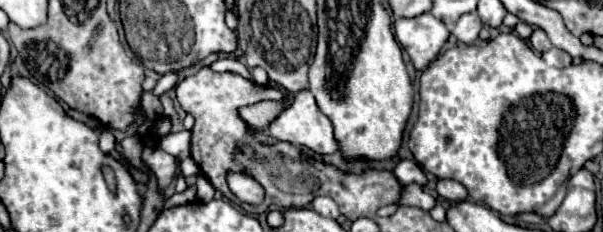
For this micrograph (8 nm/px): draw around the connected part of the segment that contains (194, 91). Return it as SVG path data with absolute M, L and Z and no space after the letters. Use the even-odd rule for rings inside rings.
M201 68L197 74L183 78L177 86L177 100L187 114L193 114L195 126L191 130L191 156L213 184L229 200L229 186L225 182L227 170L233 168L233 158L237 154L239 142L249 142L249 126L237 116L241 106L255 104L259 100L283 100L283 94L273 86L259 86L251 80L245 80L233 72L213 72L211 68ZM249 136L249 138L247 138Z

